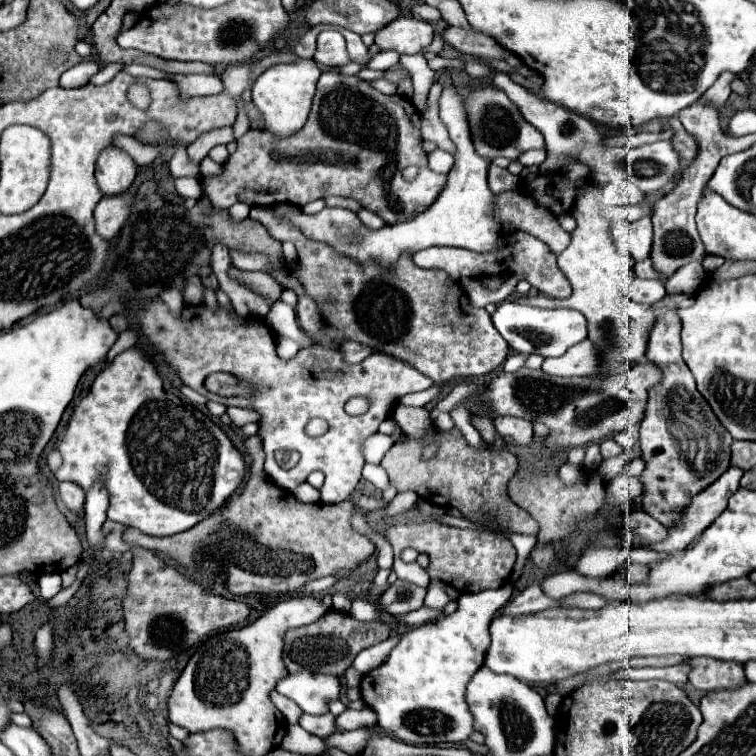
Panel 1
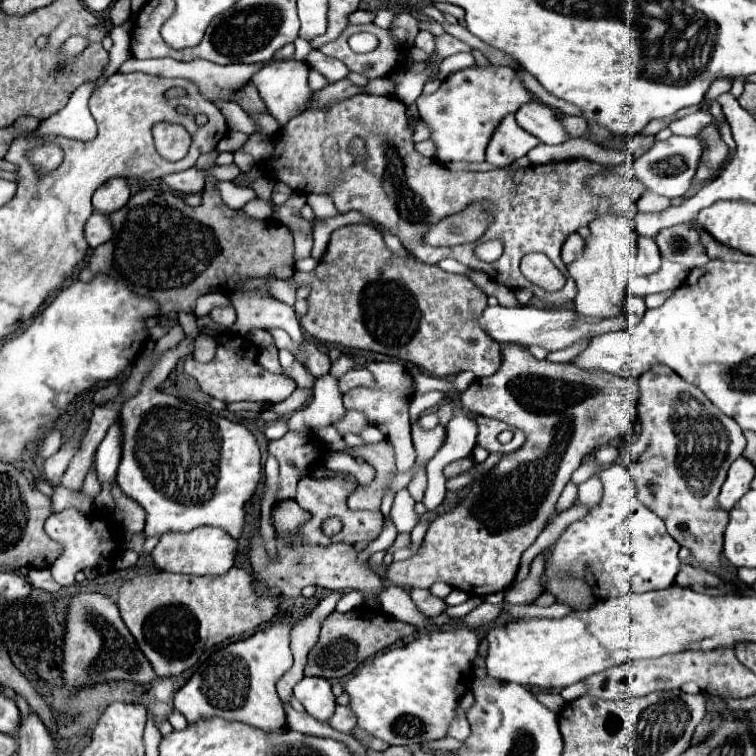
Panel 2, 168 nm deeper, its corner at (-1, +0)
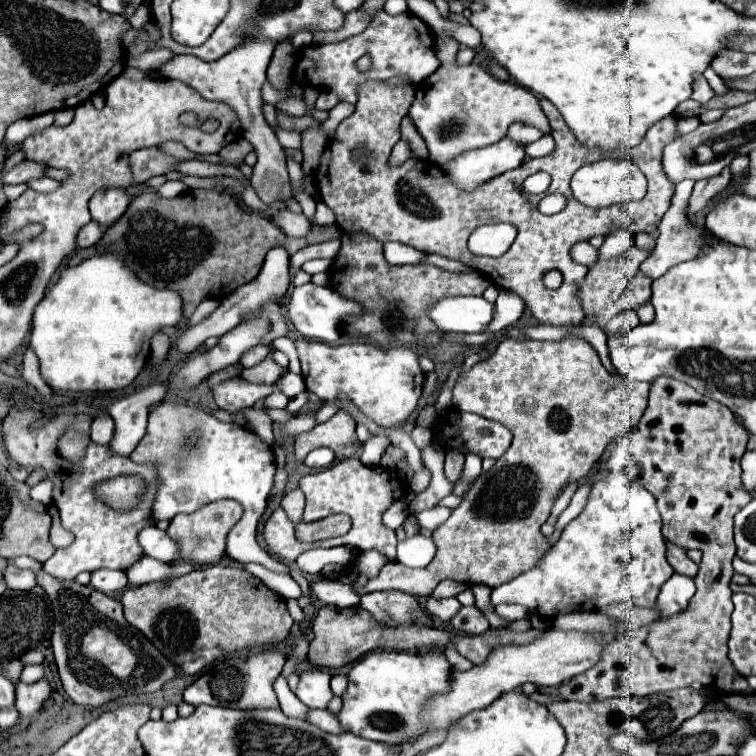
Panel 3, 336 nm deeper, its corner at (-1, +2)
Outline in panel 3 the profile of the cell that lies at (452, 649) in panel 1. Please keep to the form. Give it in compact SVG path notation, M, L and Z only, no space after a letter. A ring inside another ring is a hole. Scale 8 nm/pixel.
M375 650L363 656L349 672L349 686L343 694L343 708L339 712L339 722L355 736L399 744L417 736L425 730L421 720L423 706L435 694L447 694L451 690L451 664L445 652L395 652L395 650Z

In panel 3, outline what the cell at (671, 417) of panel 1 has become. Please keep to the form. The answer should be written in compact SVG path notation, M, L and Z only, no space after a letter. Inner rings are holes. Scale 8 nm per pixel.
M659 376L651 382L649 390L649 406L639 420L637 428L629 434L631 438L631 470L625 470L631 480L639 482L647 488L655 500L659 514L663 518L663 536L681 548L697 548L703 552L699 572L695 576L697 592L691 600L691 608L687 612L679 612L679 616L671 616L671 620L661 620L651 626L643 626L635 632L623 634L615 644L609 644L603 650L603 656L595 668L571 678L561 686L563 700L579 700L579 702L595 702L613 696L647 696L667 690L677 690L699 682L701 686L717 692L747 692L749 684L743 674L739 674L733 662L727 656L727 640L731 628L731 576L733 566L731 560L735 556L733 542L733 516L753 498L749 492L743 492L739 484L739 460L747 446L747 432L735 422L733 412L711 400L705 394L699 394L689 384L681 384L675 378Z

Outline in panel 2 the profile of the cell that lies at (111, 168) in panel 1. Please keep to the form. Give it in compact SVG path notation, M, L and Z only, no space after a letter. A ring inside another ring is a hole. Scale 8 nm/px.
M111 178L105 184L101 184L93 194L93 208L95 212L101 212L109 216L111 212L123 208L129 200L129 184L125 178Z

